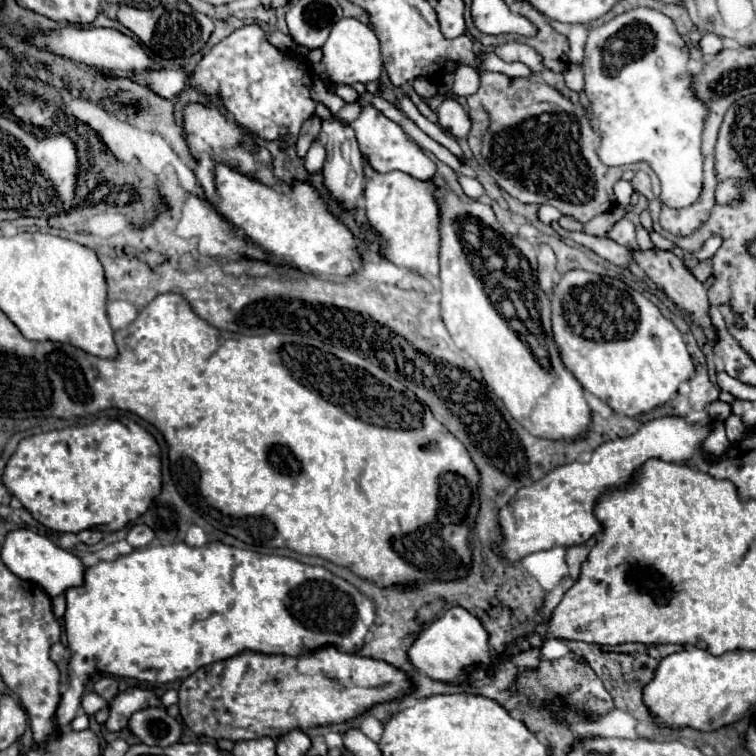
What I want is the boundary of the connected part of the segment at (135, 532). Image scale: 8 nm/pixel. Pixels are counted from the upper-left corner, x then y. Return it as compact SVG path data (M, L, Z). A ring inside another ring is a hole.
M135 524L129 534L127 534L127 542L133 546L133 548L145 548L151 540L153 540L153 530L145 524Z

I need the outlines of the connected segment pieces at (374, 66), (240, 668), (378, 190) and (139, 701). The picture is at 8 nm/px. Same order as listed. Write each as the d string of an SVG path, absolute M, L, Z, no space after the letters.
M341 18L333 26L327 42L323 44L323 60L319 64L315 64L313 68L317 74L327 72L327 76L337 84L375 82L375 80L379 80L381 70L383 70L379 40L377 40L375 32L367 24L359 22L357 18Z
M325 646L305 656L265 656L257 652L241 652L233 658L199 668L195 674L185 678L179 688L179 712L189 730L199 736L227 738L231 742L251 738L279 738L281 734L295 728L311 728L319 724L349 722L363 710L377 702L401 698L409 692L409 678L405 672L393 668L387 662L363 658L359 654L339 652L335 646Z
M363 160L365 168L365 212L369 224L387 242L383 254L397 266L413 268L421 274L439 274L439 244L441 244L441 212L437 198L437 182L417 180L405 172L381 174Z
M127 688L123 692L119 692L111 702L111 714L109 720L105 722L107 730L111 732L119 732L125 728L125 722L129 720L129 714L145 708L145 706L161 706L159 698L145 688Z

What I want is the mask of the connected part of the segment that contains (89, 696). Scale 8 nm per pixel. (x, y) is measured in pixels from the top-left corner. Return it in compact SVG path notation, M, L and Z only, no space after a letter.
M87 692L85 696L83 696L83 700L81 700L81 708L83 708L83 712L87 712L87 714L95 714L97 710L101 710L101 708L105 708L107 706L107 700L103 698L103 696L99 696L97 692Z

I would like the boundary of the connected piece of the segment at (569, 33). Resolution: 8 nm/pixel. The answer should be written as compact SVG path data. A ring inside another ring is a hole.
M551 22L551 26L565 34L569 44L571 44L571 52L569 52L569 60L571 64L579 64L581 58L583 58L583 46L585 46L585 40L587 40L587 28L585 24L561 24L561 22Z

